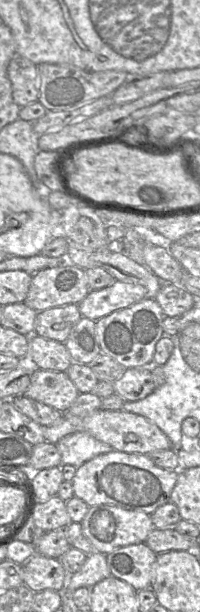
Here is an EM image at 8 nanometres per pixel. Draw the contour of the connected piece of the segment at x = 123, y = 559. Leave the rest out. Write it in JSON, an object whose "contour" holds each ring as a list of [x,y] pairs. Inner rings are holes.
{"contour":[[[138,543],[113,550],[106,560],[112,576],[140,591],[151,588],[157,556],[146,543]]]}

